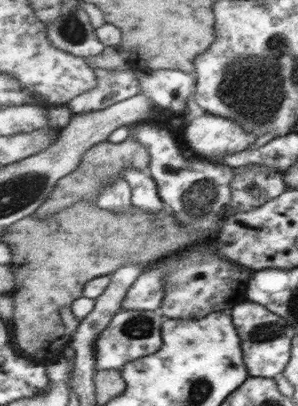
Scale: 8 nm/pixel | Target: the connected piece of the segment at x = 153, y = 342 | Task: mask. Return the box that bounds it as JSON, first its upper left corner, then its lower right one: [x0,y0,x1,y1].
[95,308,163,371]

